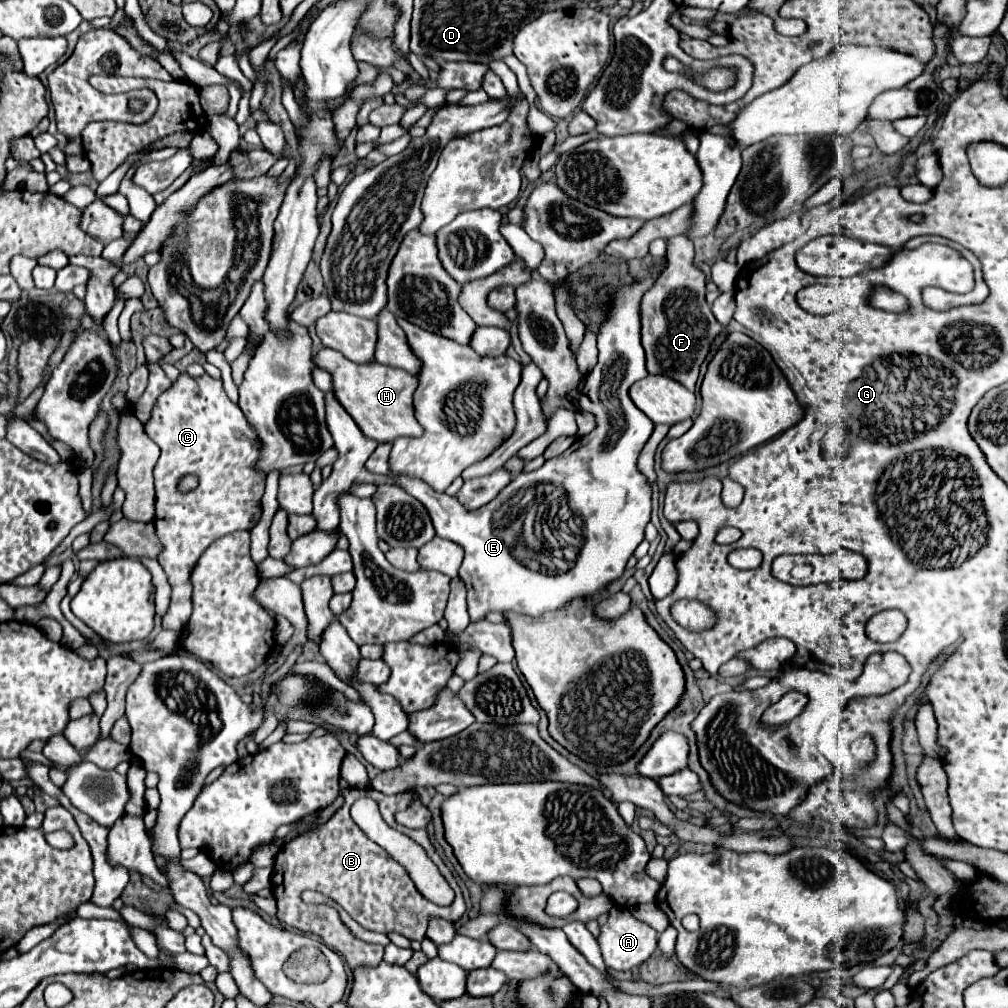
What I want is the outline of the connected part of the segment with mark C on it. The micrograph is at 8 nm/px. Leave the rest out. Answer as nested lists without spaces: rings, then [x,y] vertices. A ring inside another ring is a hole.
[[[181,373],[181,377],[173,383],[173,387],[157,399],[151,411],[151,419],[145,425],[145,433],[161,449],[161,457],[155,465],[155,491],[157,491],[155,527],[163,549],[157,555],[157,561],[165,569],[171,585],[171,603],[163,617],[163,629],[181,631],[193,613],[191,573],[199,557],[219,537],[225,537],[233,531],[251,531],[261,519],[263,513],[261,497],[265,493],[265,473],[257,471],[257,461],[261,459],[261,441],[257,439],[257,431],[249,423],[241,407],[227,397],[221,379],[213,379],[207,373],[199,379]],[[183,475],[197,475],[199,487],[189,493],[179,493],[177,481]]]

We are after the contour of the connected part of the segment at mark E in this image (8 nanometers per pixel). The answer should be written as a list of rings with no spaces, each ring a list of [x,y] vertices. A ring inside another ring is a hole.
[[[667,259],[653,261],[647,267],[645,279],[635,279],[631,285],[621,285],[611,295],[609,311],[597,335],[599,361],[587,375],[585,389],[579,397],[581,409],[591,411],[597,417],[597,427],[589,435],[579,437],[577,443],[565,451],[565,455],[545,461],[545,465],[537,471],[519,473],[513,483],[509,483],[497,495],[497,499],[475,511],[467,511],[455,497],[449,497],[447,493],[433,491],[421,479],[397,477],[399,485],[427,507],[437,535],[463,547],[465,559],[459,569],[459,577],[467,585],[471,621],[483,621],[487,613],[493,611],[515,611],[537,617],[547,611],[561,609],[577,597],[593,601],[601,595],[601,591],[607,589],[609,583],[617,581],[625,573],[629,557],[645,539],[645,525],[651,517],[651,487],[645,481],[645,475],[637,469],[637,455],[647,443],[655,425],[643,411],[635,407],[629,397],[629,387],[647,377],[645,351],[641,347],[641,299],[661,277],[665,263]],[[563,565],[569,567],[567,573],[559,569]]]

